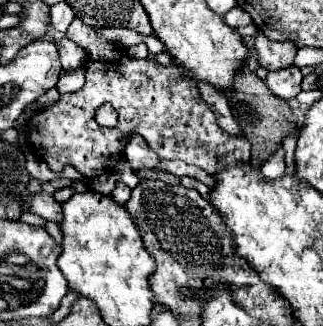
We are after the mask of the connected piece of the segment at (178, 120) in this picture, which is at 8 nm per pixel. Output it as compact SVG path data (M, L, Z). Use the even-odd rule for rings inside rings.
M79 17L73 19L65 35L85 49L85 53L107 55L83 65L85 85L81 91L61 95L55 105L35 113L27 123L29 141L33 143L35 153L39 153L53 171L59 173L67 165L85 177L97 177L111 171L117 159L123 157L125 143L134 133L141 135L157 155L181 159L209 175L249 161L249 141L245 137L231 137L219 129L213 111L201 99L197 83L179 79L183 77L183 69L175 65L163 67L151 59L137 61L125 55L123 49L115 49L113 41L101 39L97 29L87 27ZM111 53L117 53L117 57ZM103 103L111 103L119 111L119 125L115 129L103 129L95 123L95 111Z

